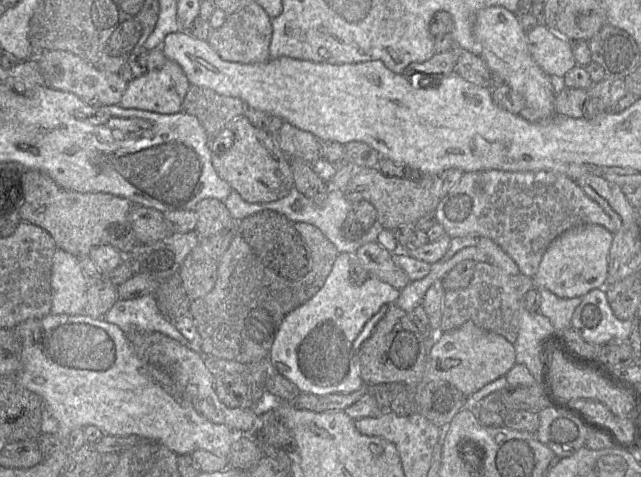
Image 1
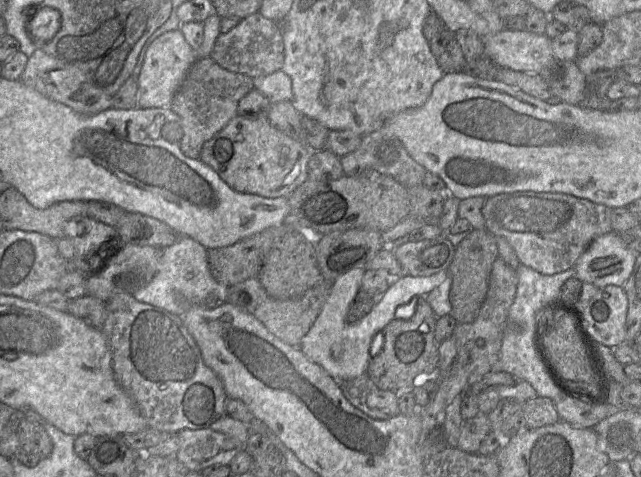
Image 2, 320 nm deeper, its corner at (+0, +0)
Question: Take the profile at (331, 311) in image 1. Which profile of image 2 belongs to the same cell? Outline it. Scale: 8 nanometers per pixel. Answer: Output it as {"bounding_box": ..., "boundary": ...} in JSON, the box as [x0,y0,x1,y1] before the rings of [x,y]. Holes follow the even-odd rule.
{"bounding_box":[299,268,448,381],"boundary":[[[366,268],[352,269],[333,282],[320,314],[299,345],[299,348],[311,361],[320,365],[339,381],[355,379],[366,374],[371,358],[373,355],[380,354],[385,345],[383,329],[387,324],[394,319],[410,316],[410,312],[413,315],[418,299],[425,298],[448,277],[447,270],[424,277],[401,276],[398,282],[391,285],[380,296],[378,303],[366,316],[358,322],[348,323],[349,308],[361,287],[366,270]]]}

